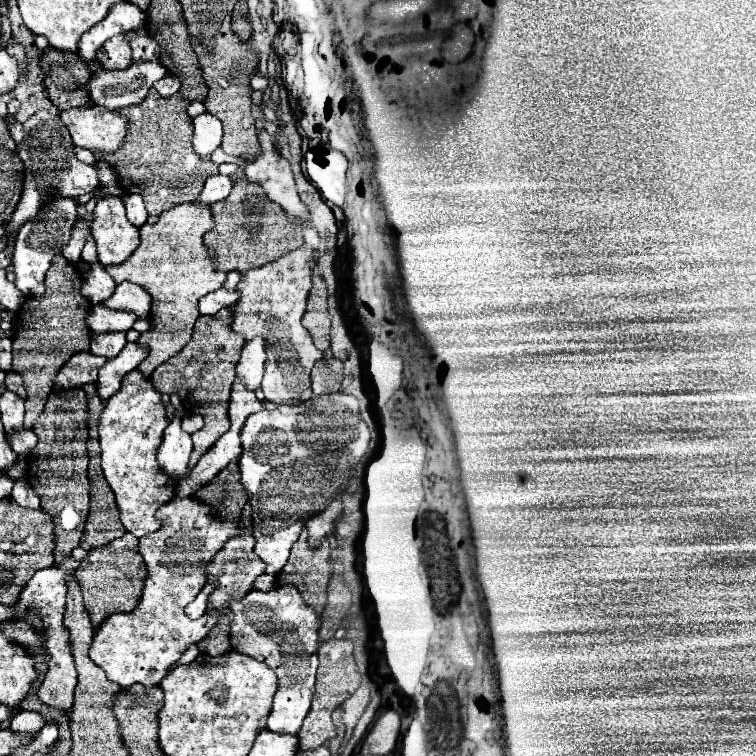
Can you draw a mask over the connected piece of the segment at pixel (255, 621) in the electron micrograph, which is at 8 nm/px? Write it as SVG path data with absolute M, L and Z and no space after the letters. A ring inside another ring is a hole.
M294 585L276 587L266 593L252 589L240 601L230 601L228 609L234 615L230 623L232 649L266 663L278 673L278 689L270 711L270 731L298 735L314 697L320 617L304 603ZM288 625L296 625L296 629L288 631ZM298 625L302 625L302 629L298 629Z

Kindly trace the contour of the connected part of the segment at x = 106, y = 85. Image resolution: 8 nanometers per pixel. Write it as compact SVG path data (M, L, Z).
M158 61L130 65L122 71L100 67L100 71L90 75L86 91L94 105L118 111L122 107L138 105L144 101L152 83L162 79L164 73L166 69Z

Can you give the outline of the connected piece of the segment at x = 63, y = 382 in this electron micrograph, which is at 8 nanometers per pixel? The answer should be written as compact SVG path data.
M76 353L58 373L56 387L58 389L74 389L86 383L94 383L98 377L98 369L106 363L104 357L96 357L92 353Z

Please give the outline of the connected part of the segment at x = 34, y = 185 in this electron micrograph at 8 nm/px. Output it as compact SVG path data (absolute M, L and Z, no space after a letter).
M56 107L40 109L36 111L26 123L14 123L10 127L10 135L16 143L16 153L22 159L26 171L24 171L24 187L22 187L22 197L6 223L6 233L4 237L12 237L14 231L18 231L24 221L36 217L40 211L40 205L44 201L50 201L52 197L72 197L78 199L86 193L92 193L98 187L98 175L92 165L86 165L76 159L74 155L74 143L70 139L70 133L66 125L60 121L60 111Z

